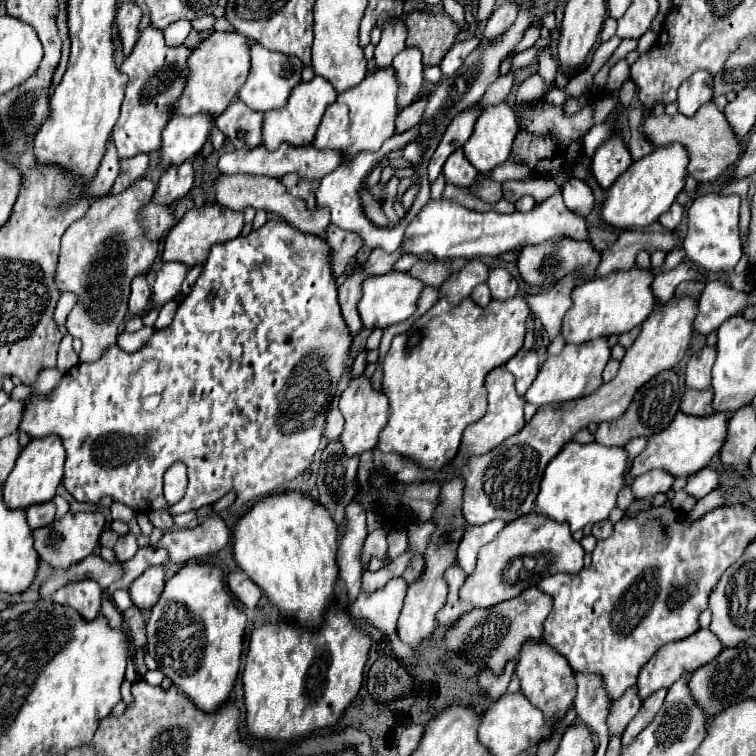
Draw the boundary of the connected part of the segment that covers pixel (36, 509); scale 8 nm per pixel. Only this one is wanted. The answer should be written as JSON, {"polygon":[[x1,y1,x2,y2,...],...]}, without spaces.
{"polygon":[[48,502,48,504,36,504,36,506,32,506,32,508,26,510,28,524,30,524,32,530,52,524,52,522,54,522,54,514,56,514,56,504,54,504,54,502]]}

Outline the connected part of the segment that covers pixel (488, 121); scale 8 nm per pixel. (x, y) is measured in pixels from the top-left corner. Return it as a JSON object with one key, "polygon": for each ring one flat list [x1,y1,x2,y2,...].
{"polygon":[[502,102,498,106,486,108,478,116,474,132,462,150,480,174,490,174,496,166,504,164,510,158,516,134,516,114,512,106]]}

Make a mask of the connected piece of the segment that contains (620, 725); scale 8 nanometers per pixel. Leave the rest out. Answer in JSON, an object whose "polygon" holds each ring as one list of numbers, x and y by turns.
{"polygon":[[628,688,628,692,624,692,624,696,620,696,620,700,616,700,610,708,608,714,608,732,610,736,622,736,628,722,634,718,634,714,640,710,640,696,636,696,636,688]]}

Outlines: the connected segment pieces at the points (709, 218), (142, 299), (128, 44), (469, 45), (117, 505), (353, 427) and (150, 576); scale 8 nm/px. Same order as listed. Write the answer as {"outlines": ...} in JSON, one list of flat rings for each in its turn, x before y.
{"outlines":[[[704,194,698,196,688,210,688,234,682,244,690,262,708,272,734,274,736,264,742,258,740,244,740,196]],[[138,275,132,282,132,294,130,294,130,302,128,302,130,314,142,314,142,310,148,304,148,298,150,298,150,286,146,282,145,275]],[[122,2,122,6,116,12,116,26,118,26,118,34,122,38,122,52,124,56,128,56,136,42,138,42,138,24,140,24,142,12,136,6,136,2]],[[476,36,466,38,466,40,462,40,462,42,456,42,456,44,448,50,448,54,444,56,444,60,440,62,440,68,442,68,444,76,454,74,454,72,462,66,464,58,466,58,468,54,472,54,472,52,478,48,478,44,480,44,480,40,478,40]],[[114,502,110,506,110,512,112,512,112,518,114,520,124,520,124,522,130,522,136,516,136,512,130,506,122,504,122,502]],[[360,376,360,378,350,380,348,388,340,396,338,408,340,408,340,412,342,412,344,420,346,420,344,430,340,434,340,442,344,446,346,456,360,456,366,450,372,450,376,446,376,442,378,442,378,434,388,424,388,414,390,414,390,402,388,402,388,398,382,392,374,390,370,386,368,378]],[[162,566,148,568,142,576,138,576,130,586,130,598,138,610,152,610,164,590,166,578]]]}

